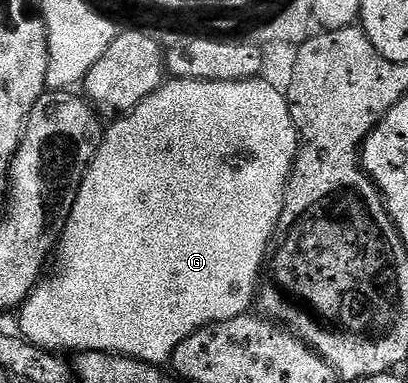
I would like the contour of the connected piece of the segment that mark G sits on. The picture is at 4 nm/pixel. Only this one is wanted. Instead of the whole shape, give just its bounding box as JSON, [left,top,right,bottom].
[18,77,300,367]

